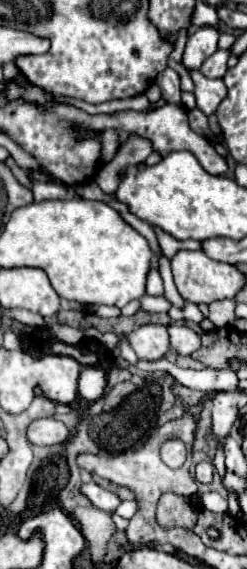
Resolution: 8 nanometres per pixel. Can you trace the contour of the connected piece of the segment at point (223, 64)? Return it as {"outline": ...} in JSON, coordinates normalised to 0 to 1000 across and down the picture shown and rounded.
{"outline":[[[879,88],[870,95],[854,95],[854,98],[822,109],[814,127],[822,127],[838,137],[903,137],[911,127],[919,127],[927,95],[935,95],[927,88]]]}

